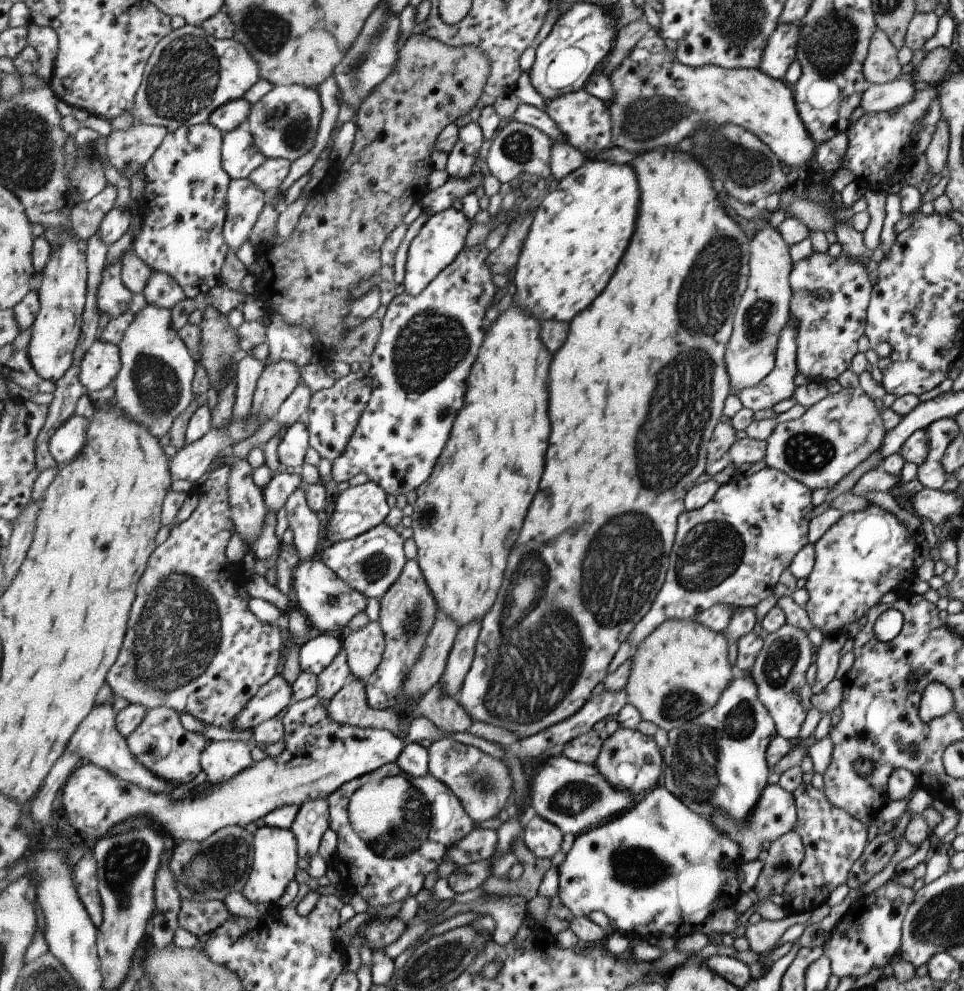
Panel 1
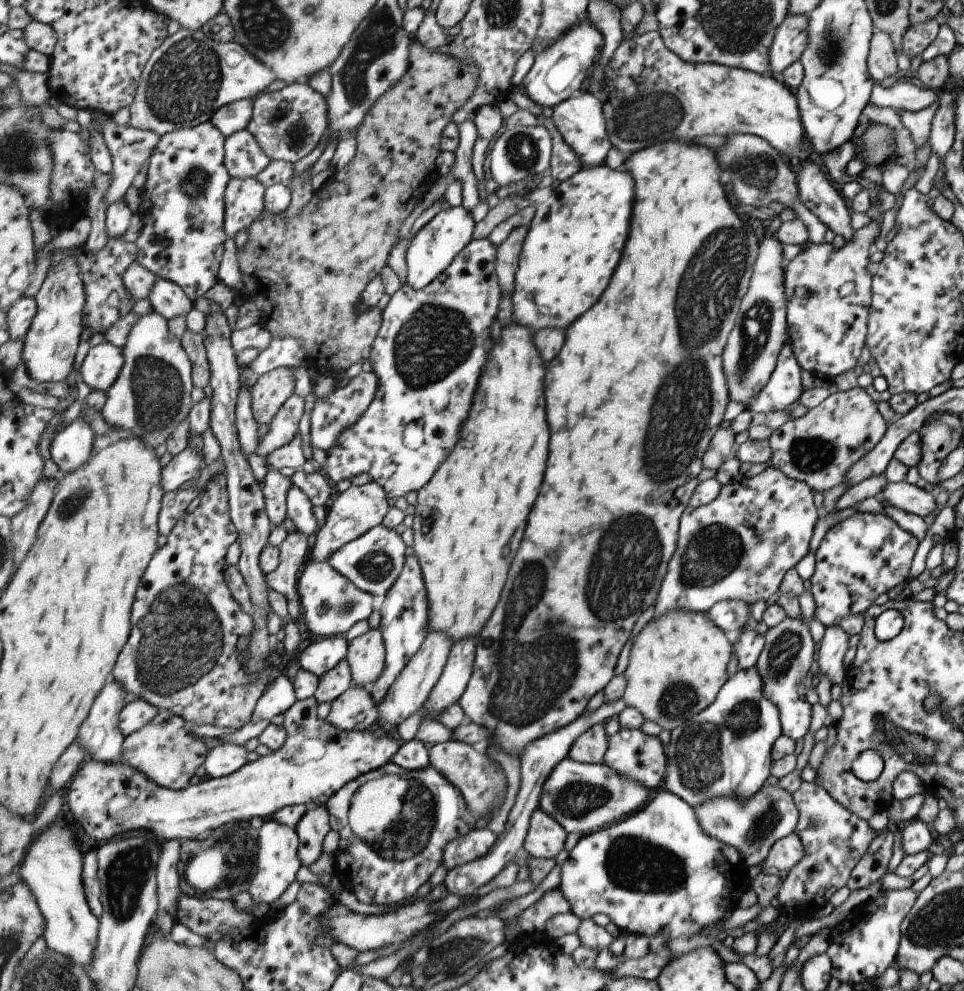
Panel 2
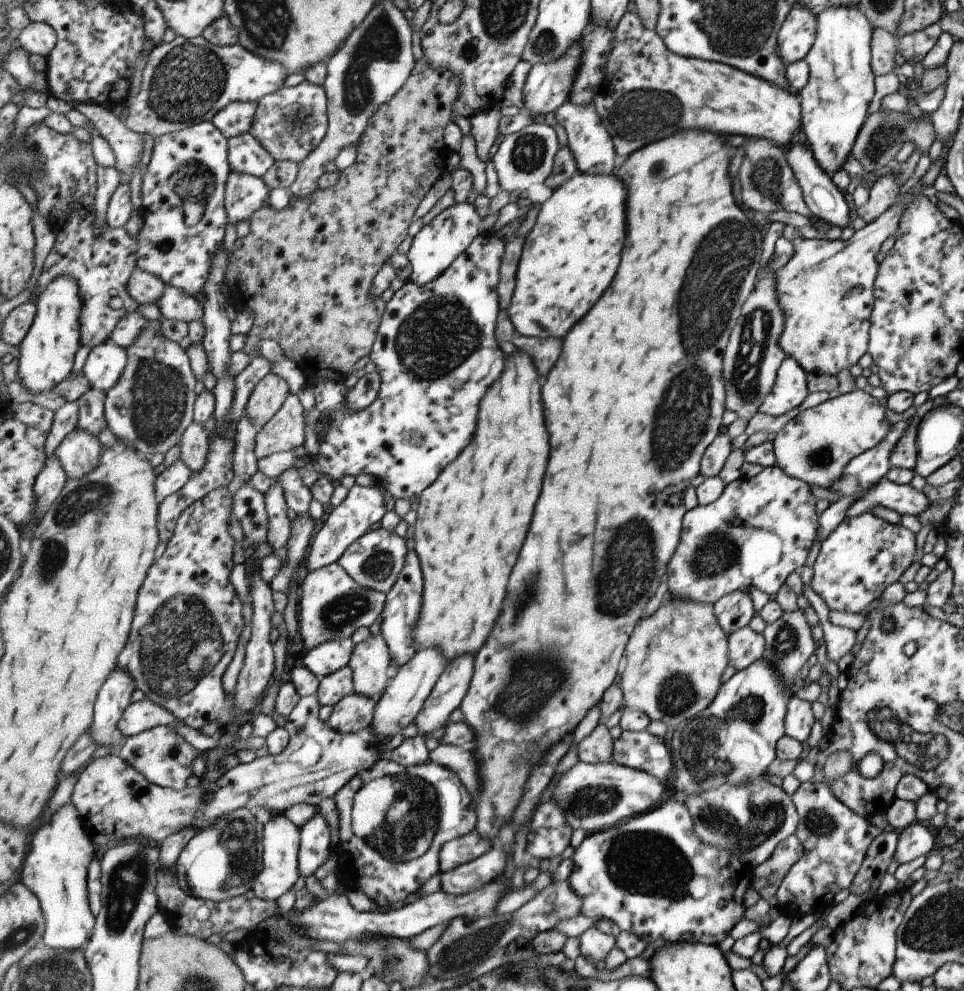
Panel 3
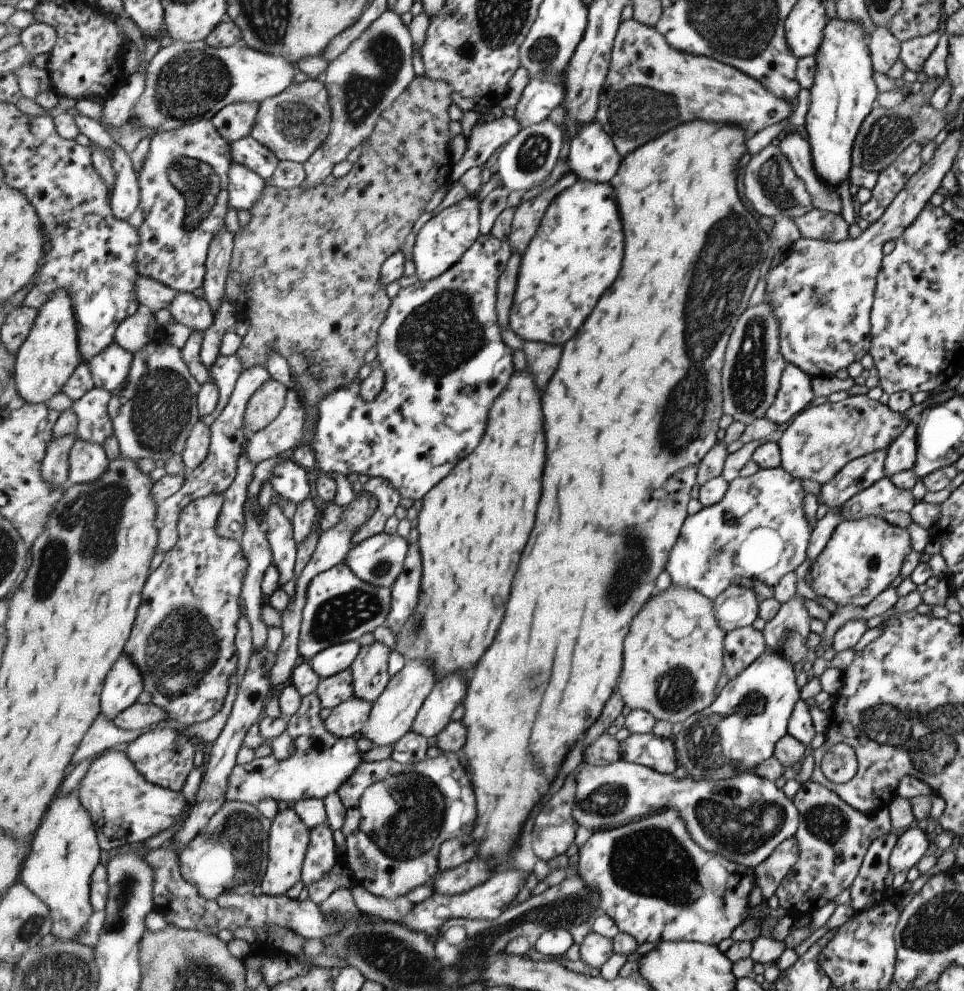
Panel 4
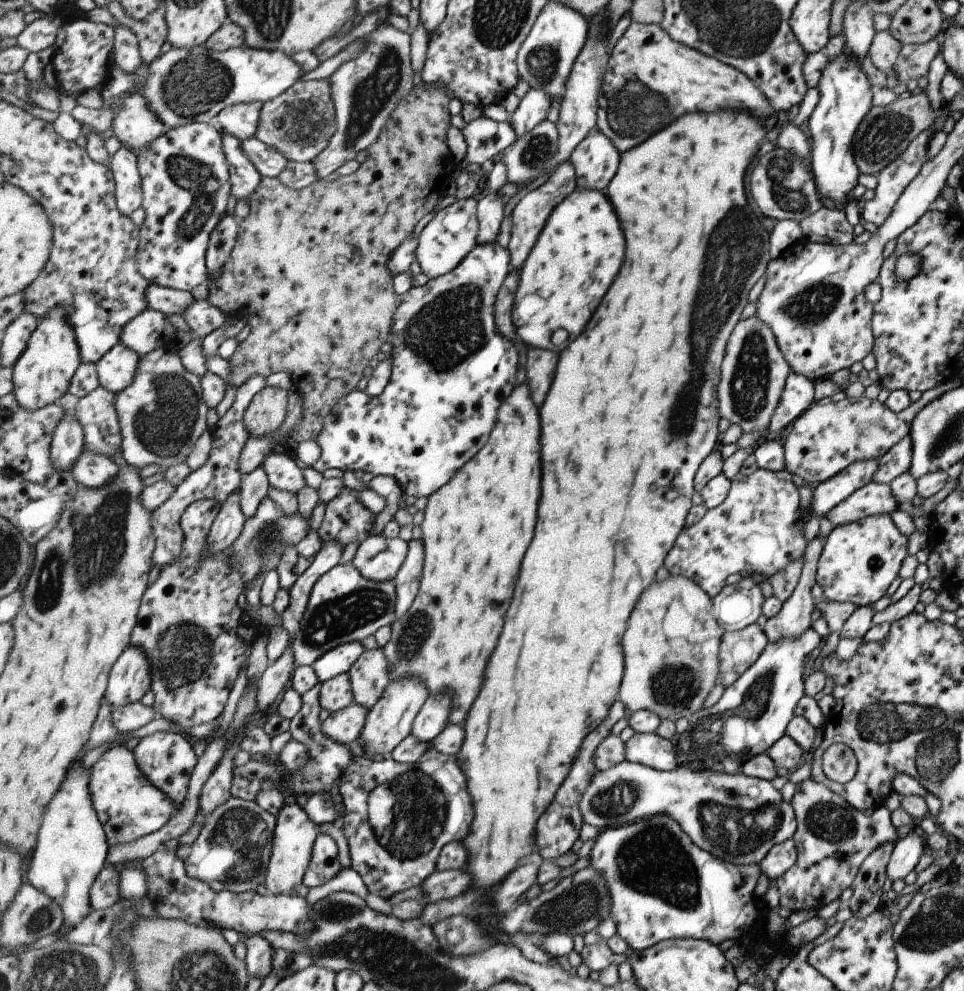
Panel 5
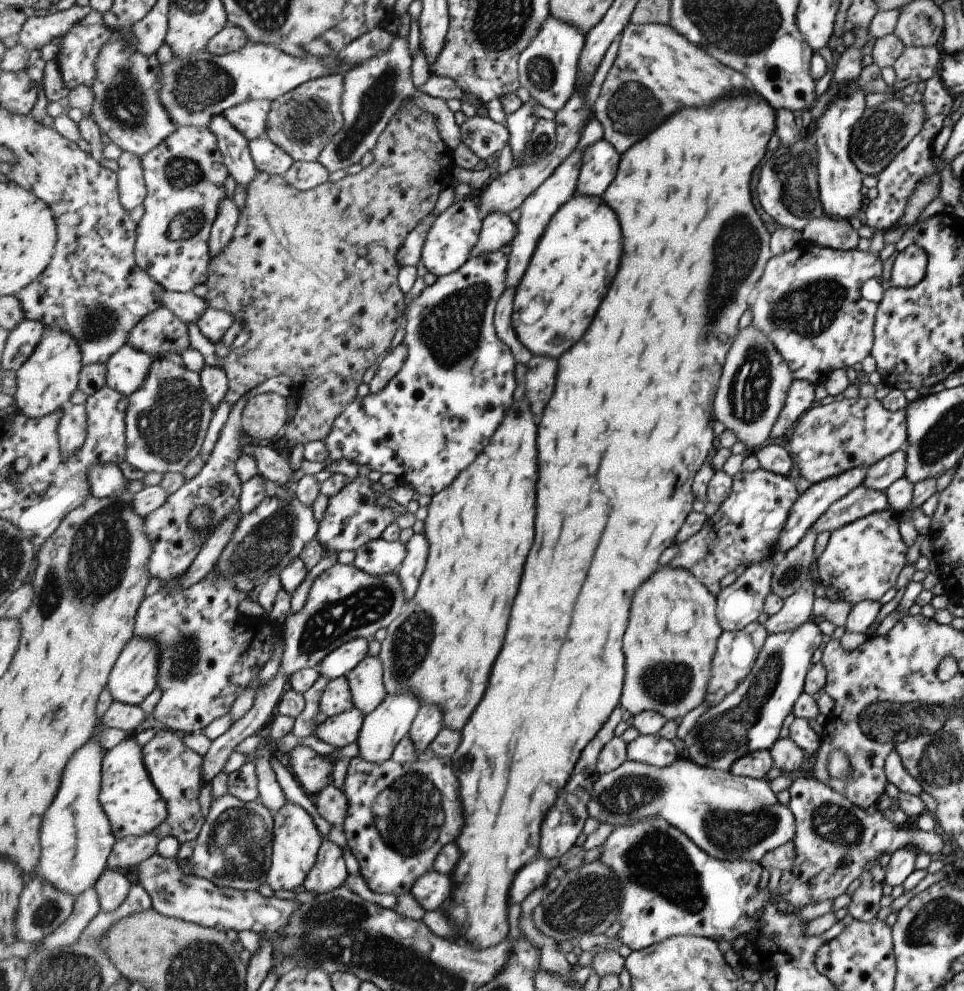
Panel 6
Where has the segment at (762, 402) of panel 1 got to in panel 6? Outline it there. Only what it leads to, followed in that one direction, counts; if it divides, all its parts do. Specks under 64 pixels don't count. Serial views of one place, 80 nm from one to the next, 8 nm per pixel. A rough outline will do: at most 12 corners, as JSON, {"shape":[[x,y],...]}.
{"shape":[[794,379],[771,437],[787,435],[815,401],[814,386]]}

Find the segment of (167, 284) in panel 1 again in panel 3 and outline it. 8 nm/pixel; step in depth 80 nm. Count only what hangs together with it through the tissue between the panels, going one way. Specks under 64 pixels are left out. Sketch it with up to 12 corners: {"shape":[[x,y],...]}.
{"shape":[[167,285],[159,306],[163,317],[189,324],[204,317],[204,303]]}

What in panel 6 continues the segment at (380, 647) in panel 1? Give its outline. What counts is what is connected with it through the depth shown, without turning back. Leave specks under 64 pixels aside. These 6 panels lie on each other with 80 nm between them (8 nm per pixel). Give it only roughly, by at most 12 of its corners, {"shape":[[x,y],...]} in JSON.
{"shape":[[380,657],[347,676],[355,708],[372,713],[389,695]]}

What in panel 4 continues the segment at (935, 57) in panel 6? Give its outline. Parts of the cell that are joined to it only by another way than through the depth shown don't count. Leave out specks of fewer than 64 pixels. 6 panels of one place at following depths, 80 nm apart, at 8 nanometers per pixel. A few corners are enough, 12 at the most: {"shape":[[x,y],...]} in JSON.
{"shape":[[939,32],[900,43],[904,70],[919,72]]}

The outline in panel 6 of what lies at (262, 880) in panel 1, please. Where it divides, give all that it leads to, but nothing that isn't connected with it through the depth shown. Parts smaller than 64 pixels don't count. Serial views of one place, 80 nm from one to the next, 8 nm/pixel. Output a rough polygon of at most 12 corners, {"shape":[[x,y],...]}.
{"shape":[[292,802],[274,815],[268,874],[293,891],[317,864],[325,836]]}

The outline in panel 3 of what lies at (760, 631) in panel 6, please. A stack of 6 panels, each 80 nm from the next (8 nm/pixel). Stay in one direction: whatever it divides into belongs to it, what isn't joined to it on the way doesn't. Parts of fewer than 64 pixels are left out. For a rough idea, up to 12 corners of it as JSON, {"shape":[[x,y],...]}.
{"shape":[[748,625],[728,633],[735,671],[761,659],[763,637]]}

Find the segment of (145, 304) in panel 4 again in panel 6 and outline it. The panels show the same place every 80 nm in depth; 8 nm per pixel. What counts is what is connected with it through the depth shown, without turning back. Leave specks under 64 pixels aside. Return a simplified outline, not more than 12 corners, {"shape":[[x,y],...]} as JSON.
{"shape":[[166,290],[162,306],[196,325],[209,308],[192,291]]}

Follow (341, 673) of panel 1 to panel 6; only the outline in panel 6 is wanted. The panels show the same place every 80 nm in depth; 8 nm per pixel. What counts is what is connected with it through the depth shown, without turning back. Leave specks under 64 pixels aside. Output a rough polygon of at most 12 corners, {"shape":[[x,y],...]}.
{"shape":[[347,677],[333,679],[320,710],[334,717],[354,708]]}

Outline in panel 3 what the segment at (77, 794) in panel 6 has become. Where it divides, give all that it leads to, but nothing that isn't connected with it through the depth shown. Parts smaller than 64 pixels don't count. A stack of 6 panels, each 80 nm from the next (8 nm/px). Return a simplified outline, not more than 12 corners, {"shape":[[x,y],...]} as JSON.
{"shape":[[73,802],[39,828],[21,882],[43,940],[87,948],[95,846]]}

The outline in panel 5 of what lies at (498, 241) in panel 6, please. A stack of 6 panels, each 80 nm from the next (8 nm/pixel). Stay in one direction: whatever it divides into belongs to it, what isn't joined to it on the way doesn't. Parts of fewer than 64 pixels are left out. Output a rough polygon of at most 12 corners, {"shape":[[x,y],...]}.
{"shape":[[489,192],[478,202],[479,244],[496,243],[504,201]]}

